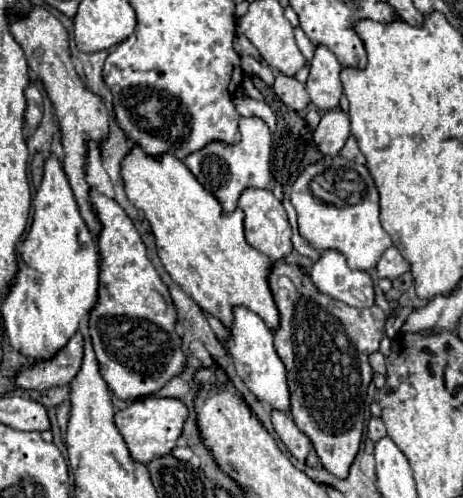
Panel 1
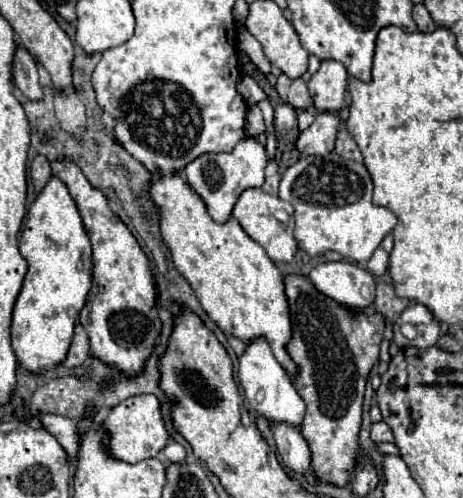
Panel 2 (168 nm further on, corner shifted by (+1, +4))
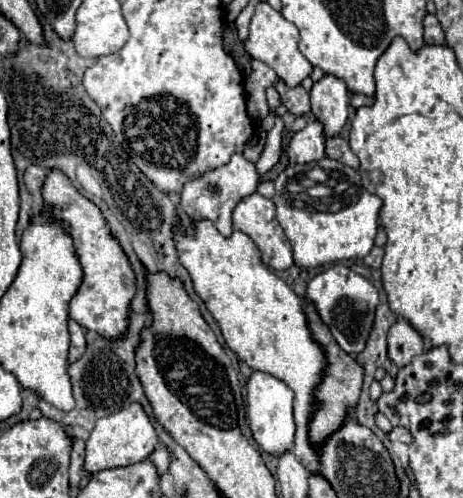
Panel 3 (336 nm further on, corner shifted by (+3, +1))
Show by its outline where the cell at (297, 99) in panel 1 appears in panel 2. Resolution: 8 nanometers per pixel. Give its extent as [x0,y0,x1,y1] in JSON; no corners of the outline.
[275,74,313,110]

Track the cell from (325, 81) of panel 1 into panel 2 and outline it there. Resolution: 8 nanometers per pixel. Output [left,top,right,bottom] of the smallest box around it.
[309,60,349,112]

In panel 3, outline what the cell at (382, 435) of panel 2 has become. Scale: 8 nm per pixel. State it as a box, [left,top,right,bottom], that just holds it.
[387,427,411,443]

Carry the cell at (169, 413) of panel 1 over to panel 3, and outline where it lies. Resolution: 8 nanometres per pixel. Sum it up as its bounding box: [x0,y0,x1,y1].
[85,403,159,473]

